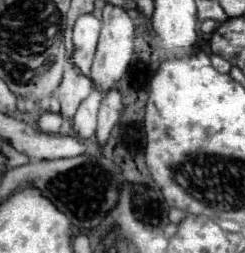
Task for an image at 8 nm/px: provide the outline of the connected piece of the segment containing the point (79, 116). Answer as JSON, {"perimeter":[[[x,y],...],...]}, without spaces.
{"perimeter":[[[93,90],[77,108],[75,116],[73,116],[73,130],[77,132],[79,138],[87,140],[95,134],[97,130],[97,112],[99,112],[99,104],[103,100],[103,94],[99,90]]]}

